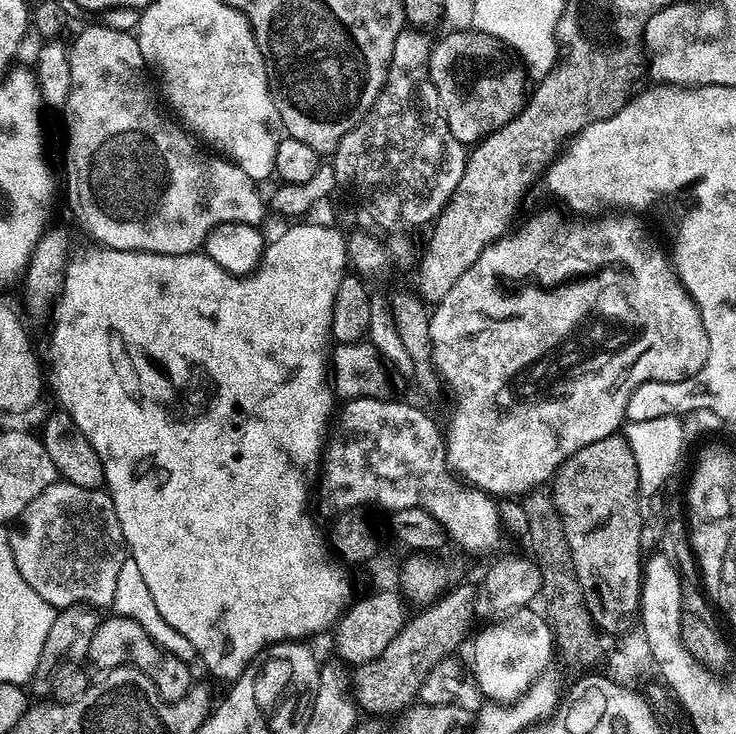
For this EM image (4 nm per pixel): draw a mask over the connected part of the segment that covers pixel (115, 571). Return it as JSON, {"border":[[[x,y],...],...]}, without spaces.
{"border":[[[60,480],[46,486],[10,528],[14,561],[26,582],[57,610],[75,604],[111,605],[126,545],[112,496],[107,490],[83,488]]]}

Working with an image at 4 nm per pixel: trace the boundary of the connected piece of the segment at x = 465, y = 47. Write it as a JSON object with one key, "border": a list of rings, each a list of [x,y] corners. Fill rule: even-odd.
{"border":[[[467,31],[448,32],[433,43],[428,73],[438,90],[440,110],[450,126],[450,134],[460,144],[472,146],[506,126],[524,109],[530,95],[530,76],[498,38]]]}

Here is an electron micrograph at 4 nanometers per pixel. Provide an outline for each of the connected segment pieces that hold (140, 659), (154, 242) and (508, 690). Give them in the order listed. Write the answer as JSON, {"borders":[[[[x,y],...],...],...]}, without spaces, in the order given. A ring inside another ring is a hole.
{"borders":[[[[115,614],[109,615],[110,618],[101,619],[98,630],[94,630],[94,638],[90,638],[90,650],[87,659],[93,660],[100,667],[100,670],[109,668],[119,668],[121,666],[131,666],[142,669],[156,687],[157,697],[161,701],[171,702],[180,700],[194,686],[192,672],[189,661],[178,658],[170,650],[166,650],[138,622],[134,622],[125,616]]],[[[95,22],[89,26],[89,28],[84,28],[80,33],[76,36],[76,41],[73,42],[72,46],[67,49],[67,56],[70,68],[70,86],[69,86],[69,94],[67,98],[65,98],[65,102],[62,107],[62,114],[64,114],[64,124],[68,127],[68,208],[70,211],[76,215],[76,220],[81,224],[82,227],[85,228],[86,231],[89,232],[90,235],[93,236],[97,241],[95,242],[97,245],[113,248],[114,250],[130,250],[131,252],[153,252],[154,254],[170,254],[171,256],[181,256],[182,254],[186,254],[187,252],[197,251],[203,245],[205,237],[208,236],[208,232],[214,228],[217,228],[220,224],[254,224],[257,226],[263,225],[264,220],[264,208],[266,212],[266,200],[260,197],[260,192],[258,189],[257,181],[251,180],[247,174],[235,164],[235,162],[219,155],[213,154],[211,151],[205,150],[165,109],[162,107],[161,101],[158,99],[157,93],[154,91],[152,93],[152,88],[148,85],[148,76],[149,73],[146,71],[146,65],[144,63],[144,59],[142,58],[142,54],[140,53],[140,47],[138,46],[138,42],[136,41],[135,35],[131,31],[123,32],[122,30],[114,30],[110,29],[110,27],[102,24],[101,22]]],[[[531,607],[519,608],[503,618],[493,619],[493,624],[488,624],[480,633],[475,633],[476,641],[472,644],[472,662],[470,670],[474,674],[476,684],[480,689],[481,697],[492,702],[511,702],[521,695],[535,682],[539,676],[549,669],[553,658],[554,643],[550,626],[539,611],[531,612]]]]}

